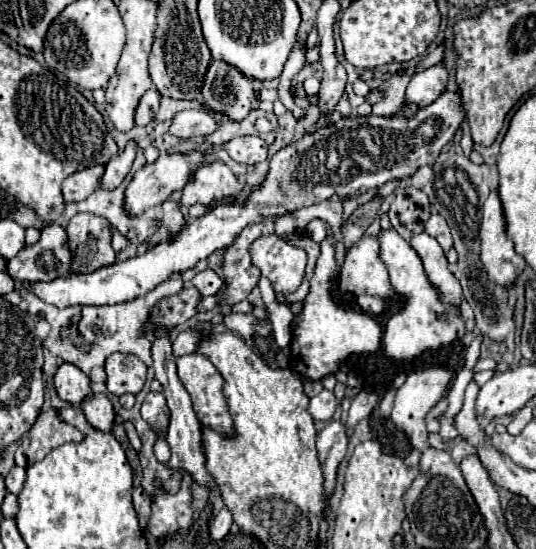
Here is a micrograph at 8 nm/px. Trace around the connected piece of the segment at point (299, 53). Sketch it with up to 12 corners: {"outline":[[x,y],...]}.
{"outline":[[297,42],[285,62],[279,100],[291,110],[297,120],[306,111],[293,104],[289,88],[291,80],[305,66],[307,46]]}

